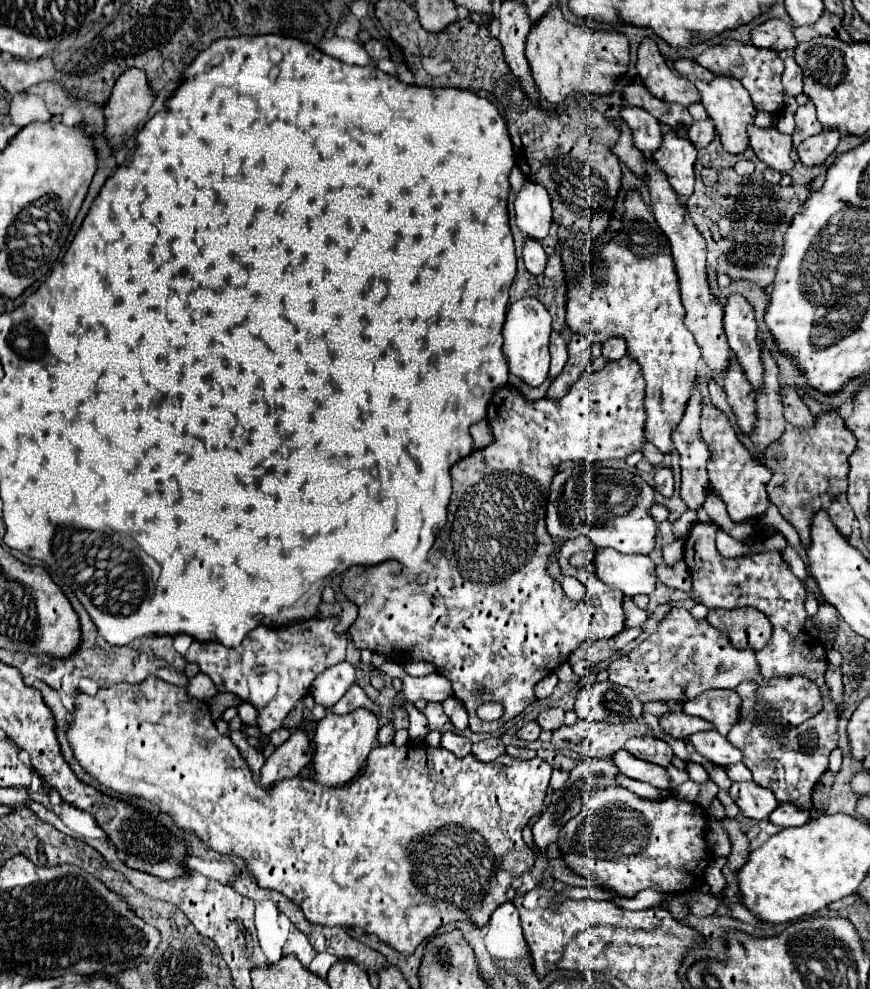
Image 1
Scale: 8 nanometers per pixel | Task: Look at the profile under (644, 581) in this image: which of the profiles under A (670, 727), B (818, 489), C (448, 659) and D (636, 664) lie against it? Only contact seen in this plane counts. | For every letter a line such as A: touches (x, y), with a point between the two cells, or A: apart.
A: apart
B: apart
C: touches (600, 579)
D: apart

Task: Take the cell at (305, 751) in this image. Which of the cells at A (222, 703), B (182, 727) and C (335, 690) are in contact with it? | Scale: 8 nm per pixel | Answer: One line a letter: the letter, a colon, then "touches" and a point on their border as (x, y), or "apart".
A: apart
B: touches (275, 782)
C: apart

